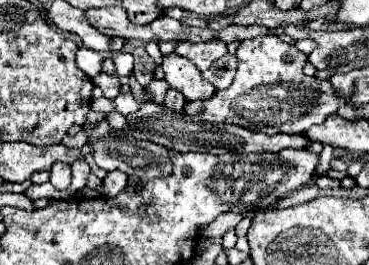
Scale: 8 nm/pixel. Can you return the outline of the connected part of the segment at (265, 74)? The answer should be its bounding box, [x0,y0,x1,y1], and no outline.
[183,36,346,136]

